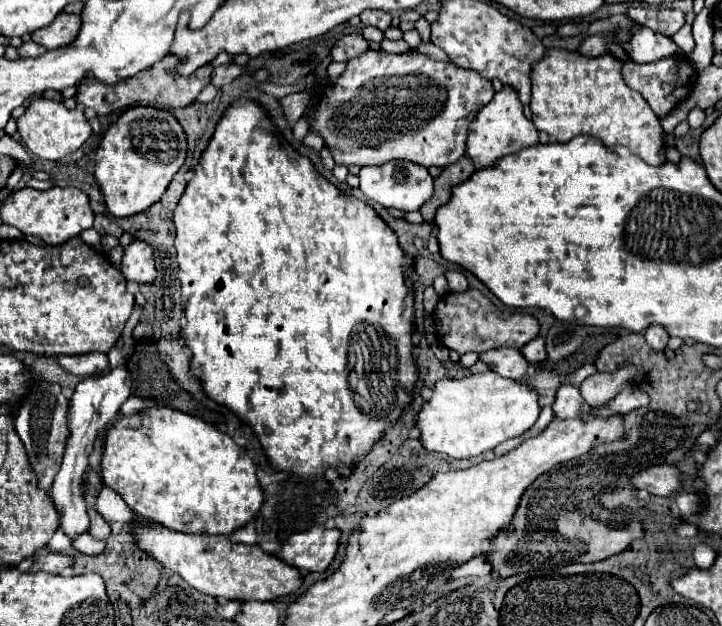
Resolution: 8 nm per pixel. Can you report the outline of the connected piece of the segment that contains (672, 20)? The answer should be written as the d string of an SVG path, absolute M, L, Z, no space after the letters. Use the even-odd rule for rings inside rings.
M649 10L641 22L663 36L673 36L685 24L685 14L681 10Z

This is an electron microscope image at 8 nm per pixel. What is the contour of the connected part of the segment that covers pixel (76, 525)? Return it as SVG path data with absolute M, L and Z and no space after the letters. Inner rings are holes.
M117 366L109 370L105 376L81 380L75 388L75 394L71 396L73 404L69 406L69 426L71 426L69 444L65 448L61 470L55 476L55 482L51 488L51 498L61 516L61 528L69 538L83 534L89 528L89 516L85 506L85 482L83 482L83 476L89 468L87 456L93 450L99 432L115 418L115 414L119 412L119 406L131 396L131 386L133 386L131 372L125 366Z

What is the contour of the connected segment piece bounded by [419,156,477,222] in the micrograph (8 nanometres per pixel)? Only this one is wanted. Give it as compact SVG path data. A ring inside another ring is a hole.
M463 156L461 160L445 166L443 172L435 178L435 194L433 194L433 200L425 202L421 206L421 210L419 210L423 214L423 218L427 222L433 222L435 210L451 198L451 186L467 180L475 170L477 168L475 168L475 164L473 164L473 160L469 156Z

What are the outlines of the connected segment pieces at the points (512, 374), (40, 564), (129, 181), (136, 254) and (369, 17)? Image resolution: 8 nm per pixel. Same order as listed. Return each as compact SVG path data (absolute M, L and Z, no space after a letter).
M495 348L489 352L483 352L479 356L481 362L485 362L493 372L511 378L523 380L525 378L528 362L521 356L519 350L513 348Z
M47 552L47 554L39 554L35 558L35 564L31 568L31 572L51 572L51 574L61 574L65 568L73 566L73 556L69 554L57 554L57 552Z
M153 106L127 108L103 134L95 150L95 180L115 218L143 212L155 204L187 156L187 138L177 118Z
M131 240L131 244L125 248L121 270L127 280L135 280L139 284L153 282L157 276L153 250L143 240Z
M365 10L365 12L361 12L359 18L361 18L363 26L377 26L383 32L391 24L391 14L389 12L381 12L381 10Z

